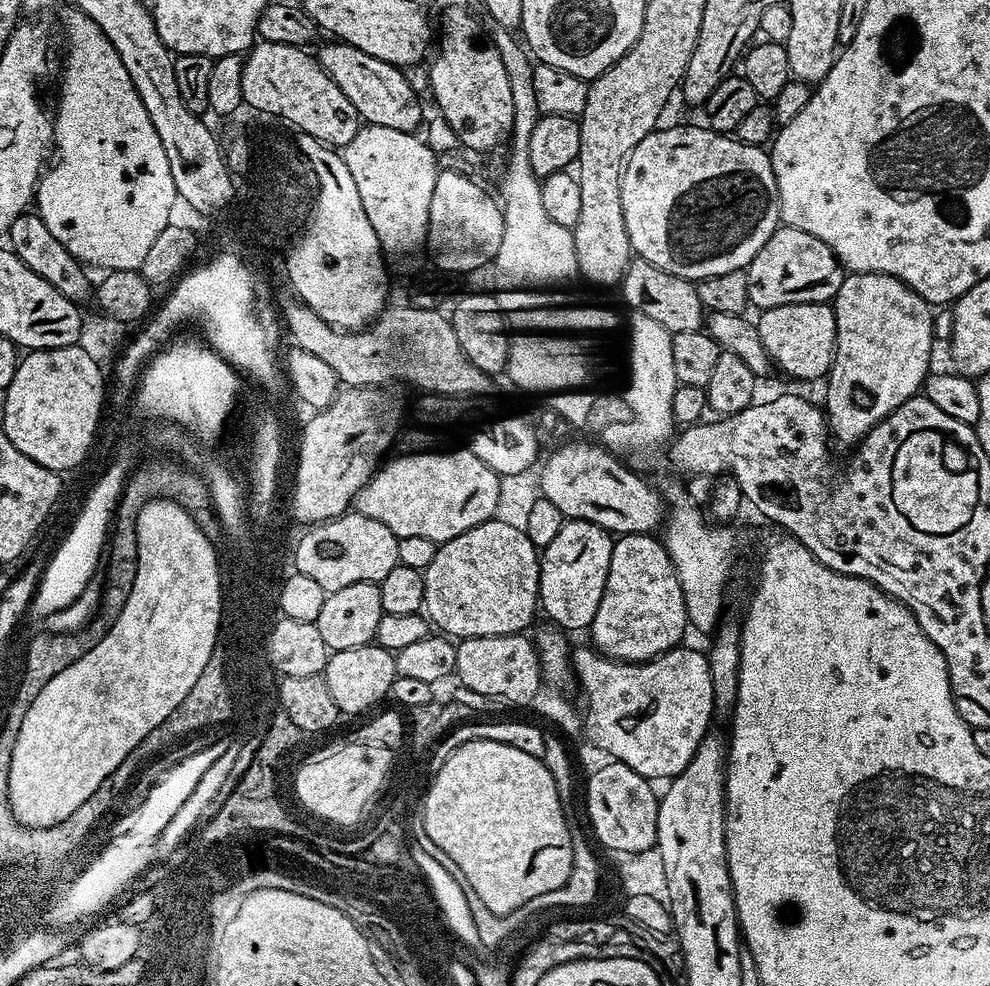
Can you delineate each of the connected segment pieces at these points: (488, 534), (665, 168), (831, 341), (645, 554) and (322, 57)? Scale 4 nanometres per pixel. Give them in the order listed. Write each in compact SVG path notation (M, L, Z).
M495 518L458 534L458 538L450 538L437 547L434 562L430 562L430 566L423 571L423 611L426 616L428 612L427 619L433 625L436 623L441 633L452 638L523 633L524 627L535 618L536 612L538 616L540 557L541 553L526 532Z
M684 124L681 128L657 127L656 131L646 134L638 146L624 161L624 171L620 173L620 197L622 198L622 218L626 218L626 230L632 243L632 251L637 257L670 274L678 274L678 278L693 282L702 278L714 278L718 274L730 274L730 270L739 268L747 269L748 263L766 246L766 242L781 227L780 199L778 198L778 186L772 169L772 157L764 148L750 146L741 140L733 138L723 132L713 132L707 126L695 128L692 124Z
M787 304L765 308L759 313L760 341L773 365L796 380L827 377L836 351L836 309L826 304Z
M652 534L621 535L613 543L606 590L602 594L602 602L598 602L598 614L594 614L590 625L591 643L597 653L625 662L653 660L655 656L661 656L663 652L677 647L683 641L680 639L683 638L684 631L689 631L689 628L684 591L663 543Z
M328 42L318 51L320 65L338 82L338 90L350 98L354 110L358 110L364 124L374 126L390 126L390 130L402 130L415 133L420 124L421 97L416 95L406 82L401 69L390 62L382 62L382 58L374 58L374 54L366 54L354 46L343 42Z

